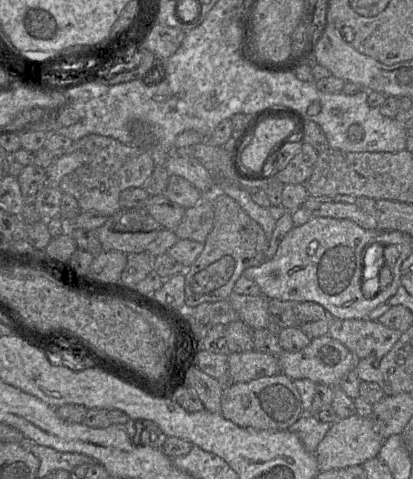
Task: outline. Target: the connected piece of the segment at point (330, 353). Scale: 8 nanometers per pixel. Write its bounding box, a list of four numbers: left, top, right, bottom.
[278,334,357,387]

